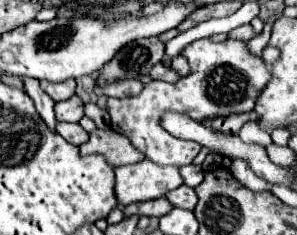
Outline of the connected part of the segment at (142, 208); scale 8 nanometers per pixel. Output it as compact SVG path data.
M160 197L160 199L150 199L150 201L144 201L144 203L132 203L128 207L124 207L124 215L130 217L130 215L146 215L146 217L162 217L166 215L168 211L172 209L172 203L168 203L166 197Z

